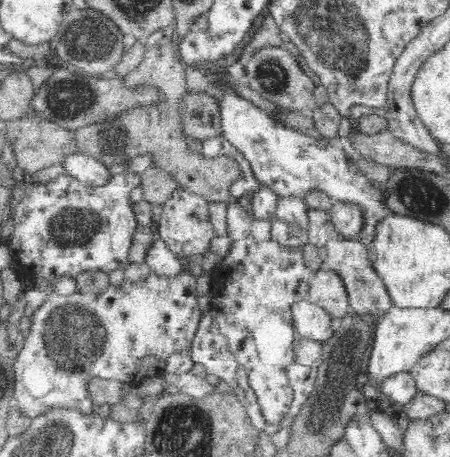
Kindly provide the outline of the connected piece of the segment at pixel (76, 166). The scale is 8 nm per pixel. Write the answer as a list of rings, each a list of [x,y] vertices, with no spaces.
[[[80,149],[64,155],[61,163],[66,175],[89,186],[100,186],[113,177],[101,161]]]

